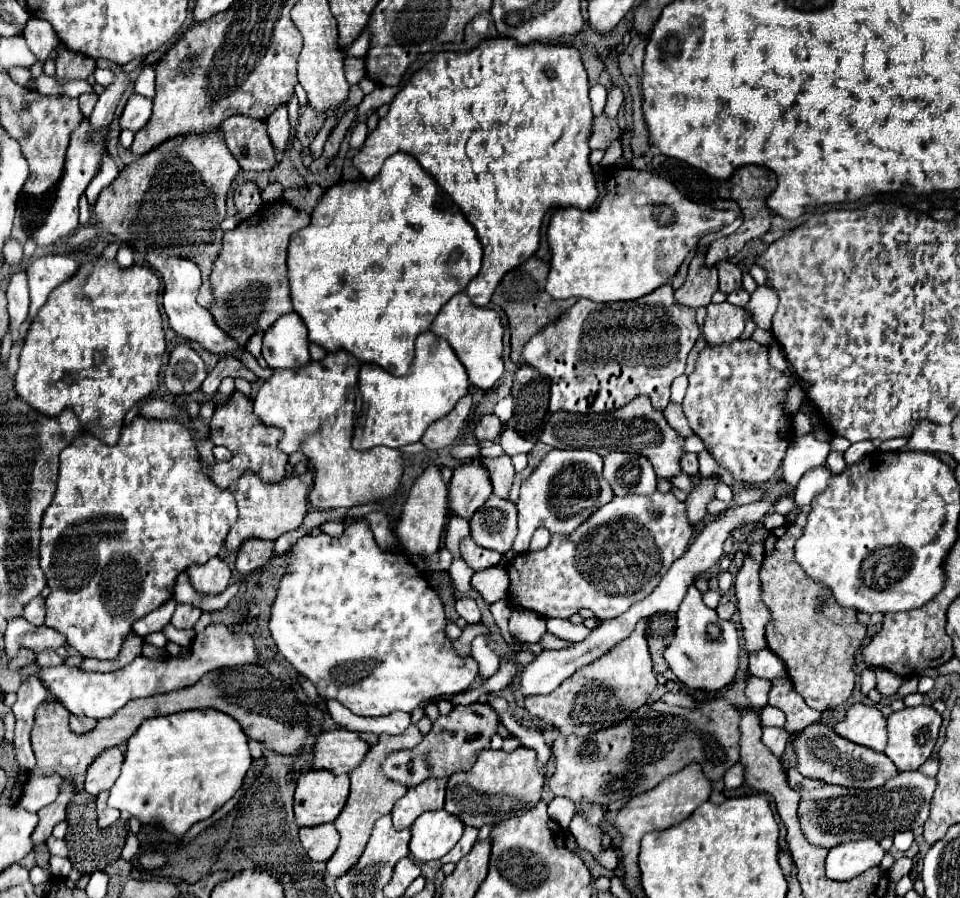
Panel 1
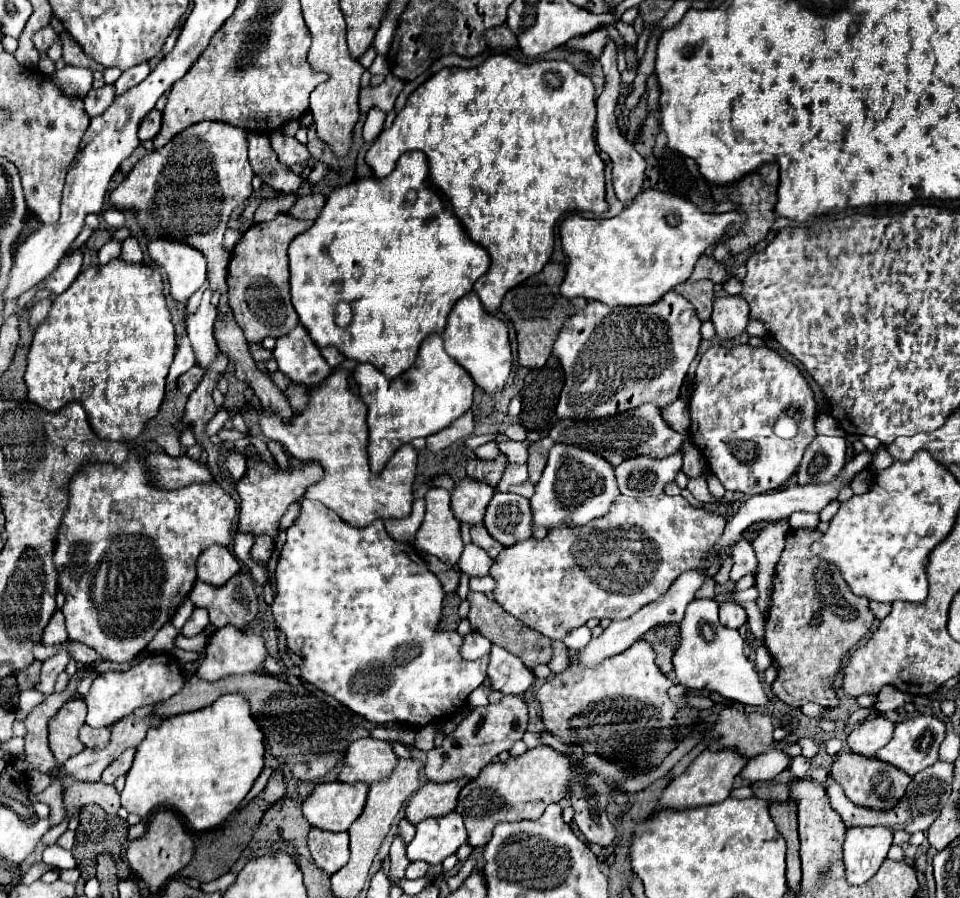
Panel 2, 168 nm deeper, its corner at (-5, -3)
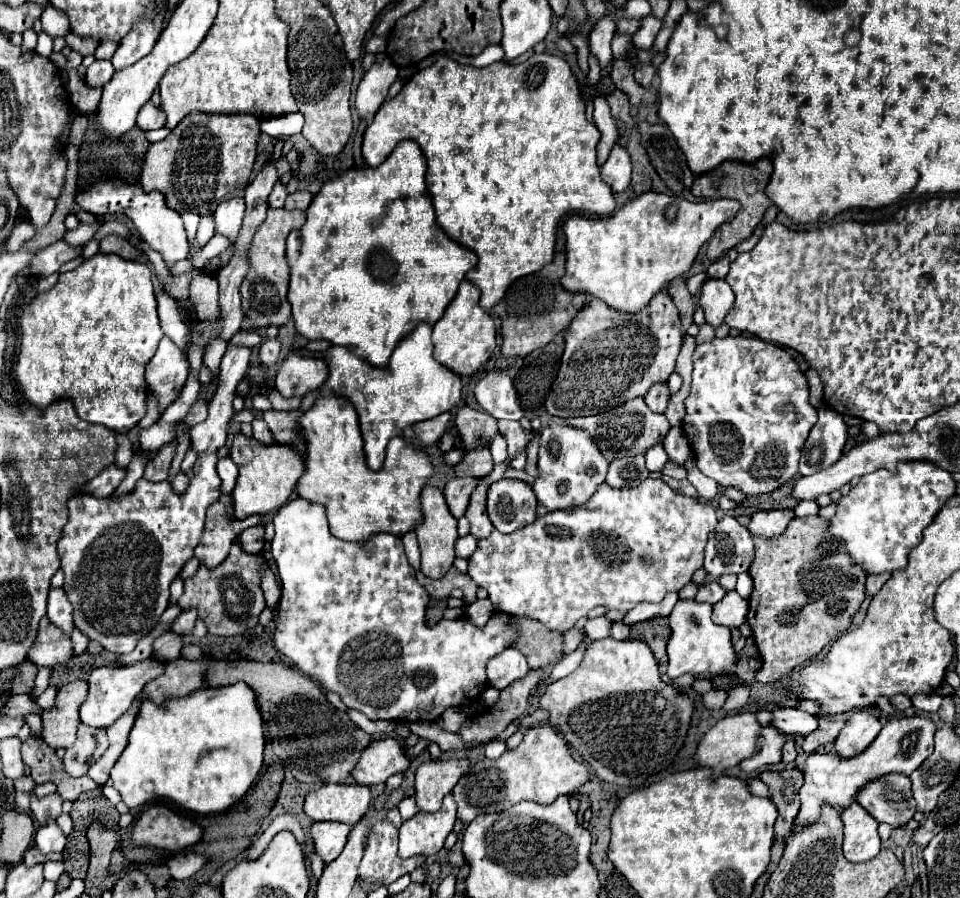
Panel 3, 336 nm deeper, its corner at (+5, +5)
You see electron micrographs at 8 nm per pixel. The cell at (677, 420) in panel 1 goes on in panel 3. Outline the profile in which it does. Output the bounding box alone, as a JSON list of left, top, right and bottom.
[645,384,669,412]

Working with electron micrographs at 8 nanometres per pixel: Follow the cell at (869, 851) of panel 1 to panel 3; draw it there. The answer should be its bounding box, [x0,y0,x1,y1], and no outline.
[843,802,881,862]

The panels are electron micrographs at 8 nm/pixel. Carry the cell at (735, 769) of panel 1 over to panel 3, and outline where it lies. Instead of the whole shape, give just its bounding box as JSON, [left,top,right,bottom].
[739,726,785,774]

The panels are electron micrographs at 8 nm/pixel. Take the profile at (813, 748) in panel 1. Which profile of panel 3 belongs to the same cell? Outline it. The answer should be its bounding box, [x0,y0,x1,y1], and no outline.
[857,774,915,828]

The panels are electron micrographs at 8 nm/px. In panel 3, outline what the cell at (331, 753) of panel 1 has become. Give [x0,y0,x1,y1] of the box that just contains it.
[351,738,411,784]

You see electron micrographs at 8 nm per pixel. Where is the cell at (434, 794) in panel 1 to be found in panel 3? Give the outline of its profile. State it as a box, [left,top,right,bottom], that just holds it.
[415,758,469,812]

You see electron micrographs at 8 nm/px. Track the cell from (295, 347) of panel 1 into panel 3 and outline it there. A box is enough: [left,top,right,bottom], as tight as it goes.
[275,354,327,398]

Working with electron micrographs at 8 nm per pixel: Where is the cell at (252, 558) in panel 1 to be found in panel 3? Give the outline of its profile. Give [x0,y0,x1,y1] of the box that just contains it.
[239,524,265,554]

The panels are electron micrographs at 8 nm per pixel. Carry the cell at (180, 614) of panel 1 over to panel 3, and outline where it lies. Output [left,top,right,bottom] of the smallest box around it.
[173,610,197,636]

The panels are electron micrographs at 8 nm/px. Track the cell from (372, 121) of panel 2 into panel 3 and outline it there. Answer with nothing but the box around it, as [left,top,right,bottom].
[355,58,399,120]

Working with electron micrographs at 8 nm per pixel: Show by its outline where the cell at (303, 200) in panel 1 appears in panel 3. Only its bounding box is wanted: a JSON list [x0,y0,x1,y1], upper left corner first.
[285,190,313,210]

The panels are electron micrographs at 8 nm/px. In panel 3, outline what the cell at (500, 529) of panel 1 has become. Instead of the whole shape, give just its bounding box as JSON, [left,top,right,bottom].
[487,480,537,532]

